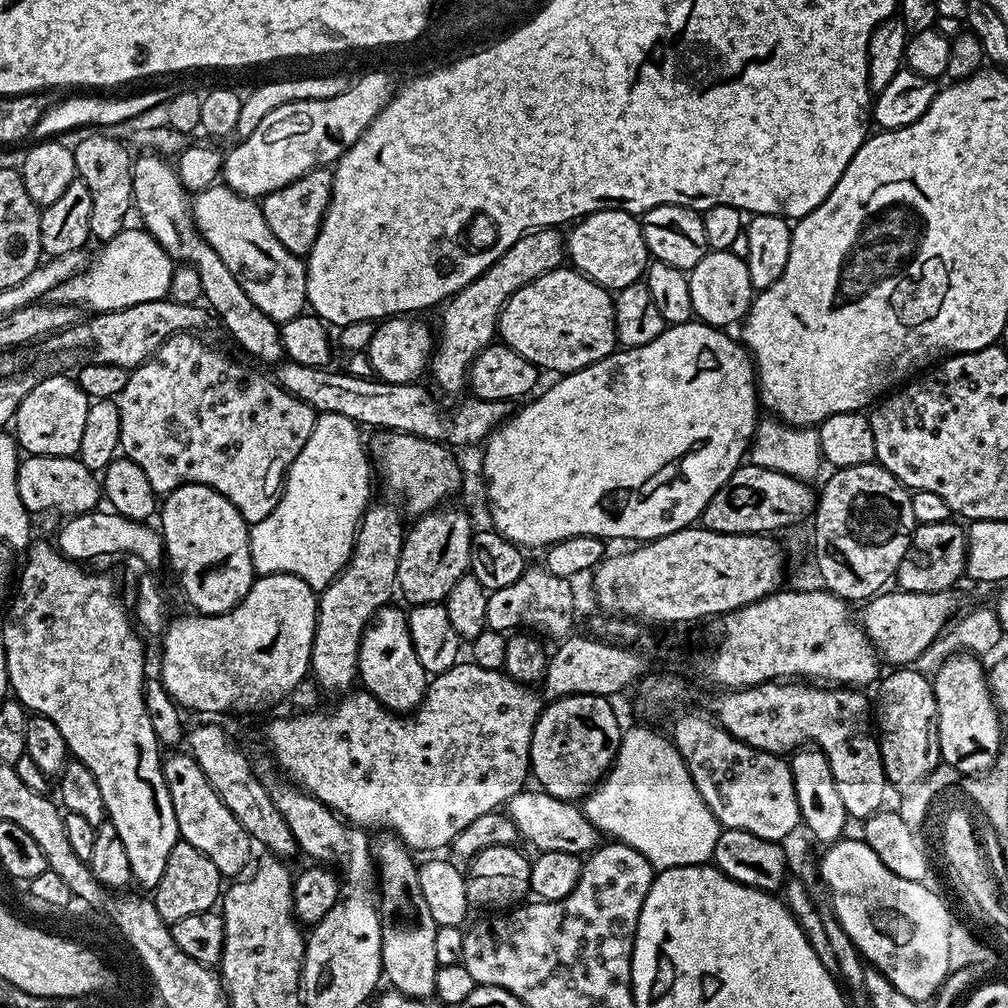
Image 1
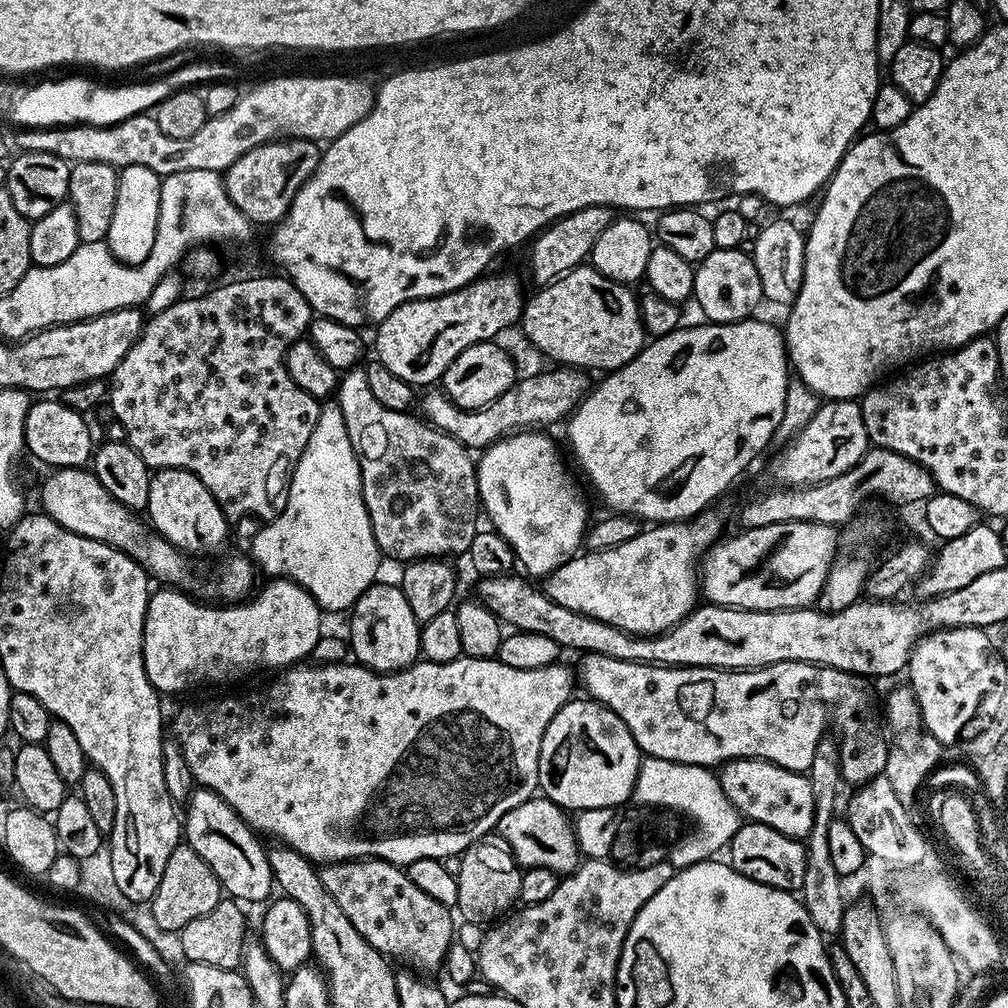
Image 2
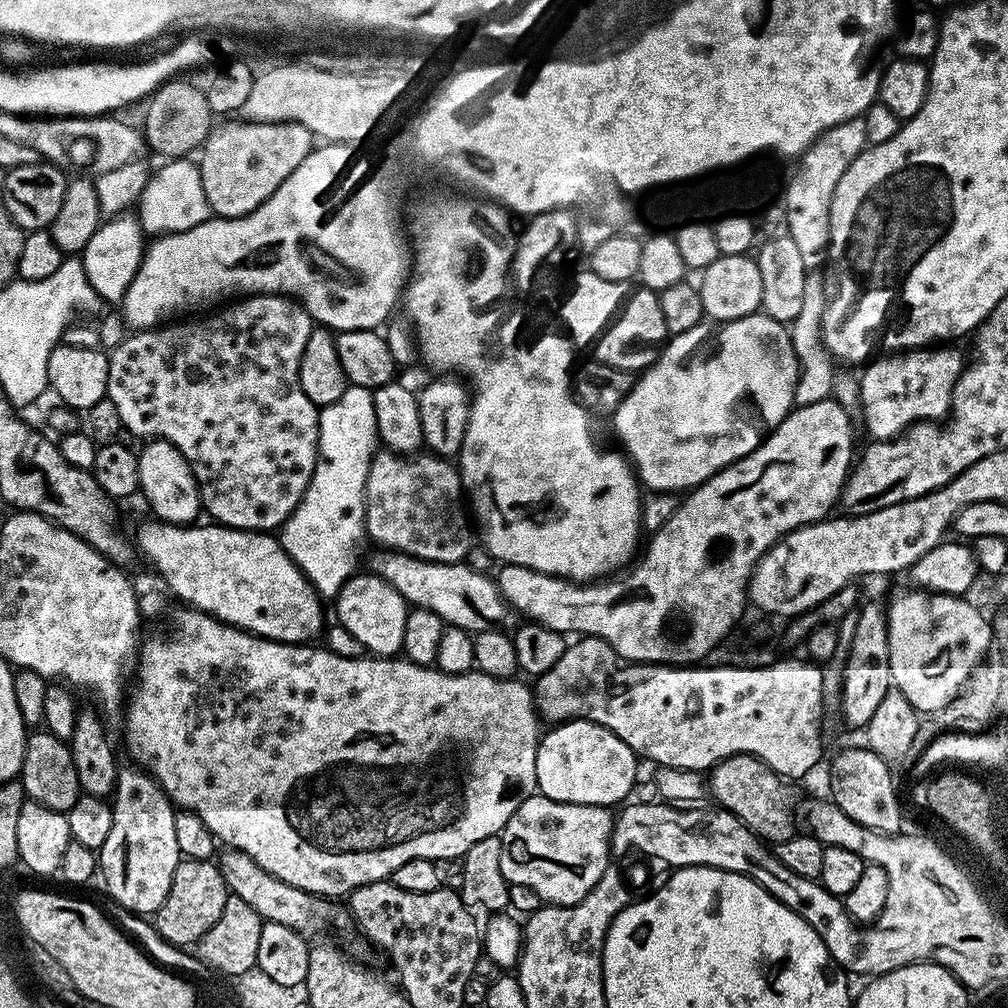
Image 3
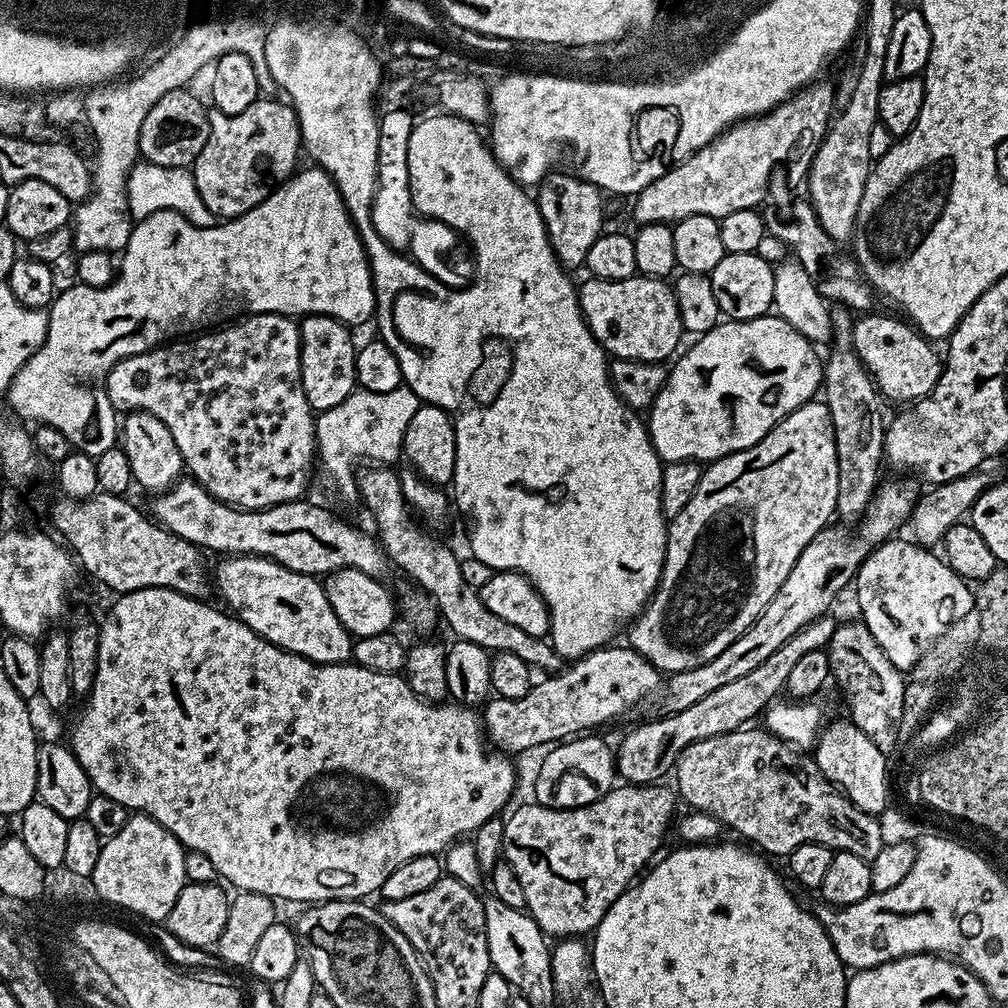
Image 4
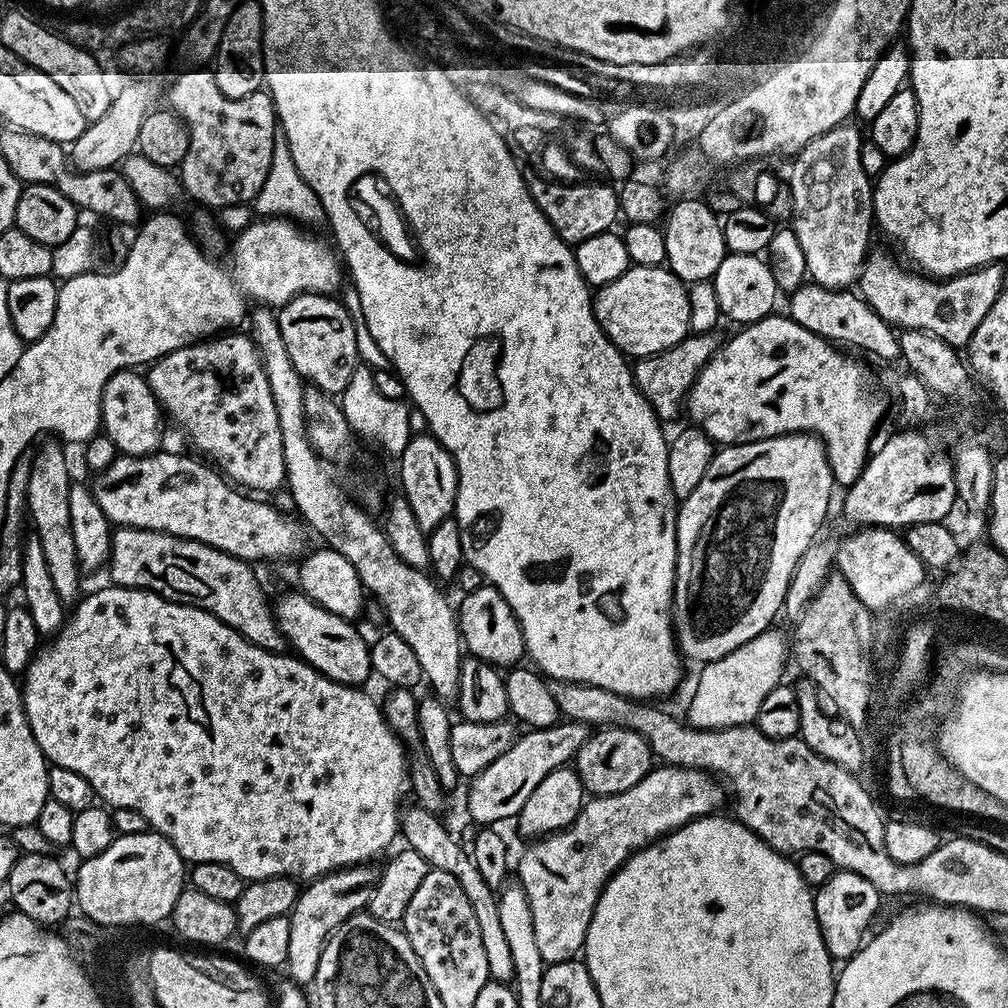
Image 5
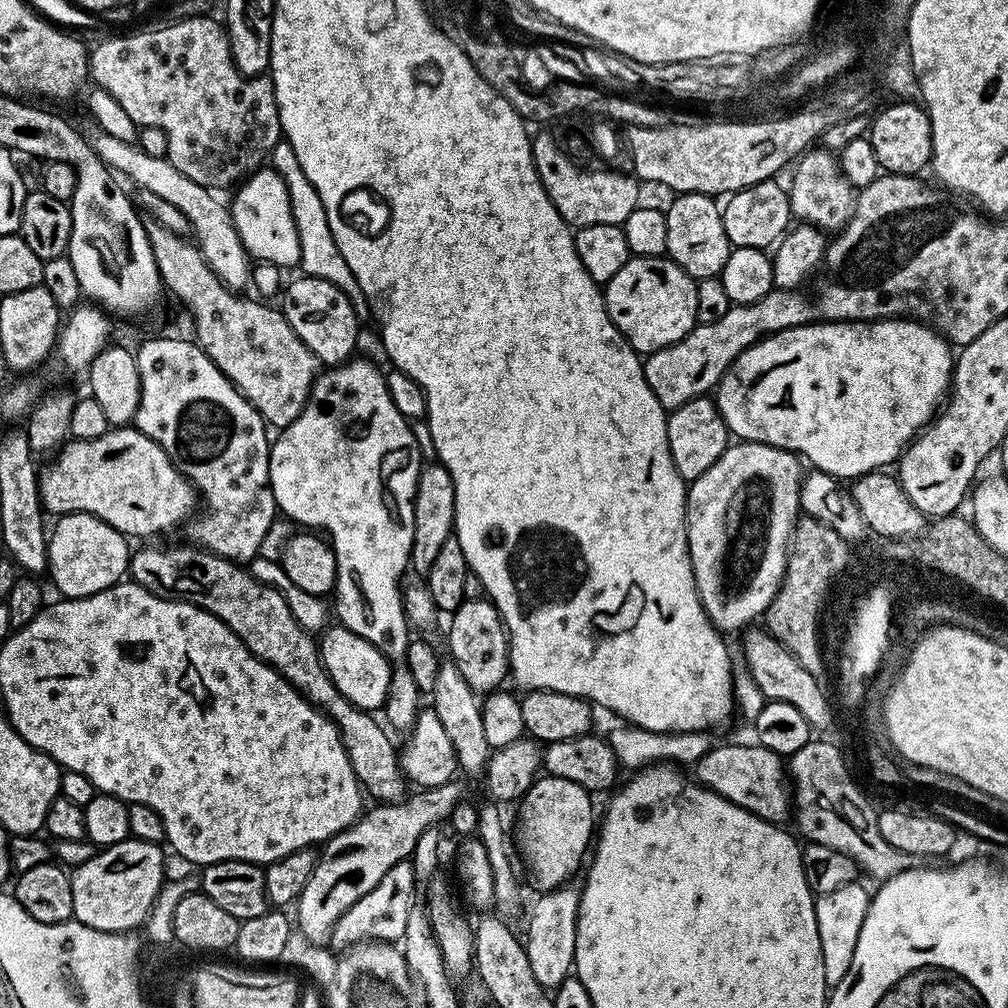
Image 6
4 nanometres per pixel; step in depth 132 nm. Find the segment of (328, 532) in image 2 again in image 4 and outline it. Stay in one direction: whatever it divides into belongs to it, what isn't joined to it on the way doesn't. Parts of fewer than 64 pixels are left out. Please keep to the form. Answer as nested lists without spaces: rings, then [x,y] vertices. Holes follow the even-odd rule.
[[[407,386],[395,388],[386,394],[360,388],[353,390],[342,402],[338,402],[338,406],[315,417],[319,463],[320,460],[324,463],[329,478],[336,483],[336,488],[342,495],[357,495],[356,463],[359,460],[375,462],[380,466],[392,466],[397,463],[396,459],[401,459],[406,426],[410,426],[410,418],[414,418],[421,403],[414,390]]]

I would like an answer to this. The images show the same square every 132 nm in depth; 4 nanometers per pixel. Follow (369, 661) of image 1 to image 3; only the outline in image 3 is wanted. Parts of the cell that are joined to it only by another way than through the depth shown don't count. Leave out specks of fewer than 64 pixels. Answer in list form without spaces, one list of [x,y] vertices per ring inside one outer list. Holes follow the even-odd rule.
[[[374,574],[360,575],[351,576],[342,586],[340,593],[334,597],[335,619],[343,628],[350,630],[350,634],[354,634],[354,638],[358,638],[358,642],[362,642],[362,646],[373,657],[395,657],[403,646],[403,635],[410,605],[402,598],[402,594],[398,594],[398,590],[394,590],[394,586],[390,586],[390,582]]]

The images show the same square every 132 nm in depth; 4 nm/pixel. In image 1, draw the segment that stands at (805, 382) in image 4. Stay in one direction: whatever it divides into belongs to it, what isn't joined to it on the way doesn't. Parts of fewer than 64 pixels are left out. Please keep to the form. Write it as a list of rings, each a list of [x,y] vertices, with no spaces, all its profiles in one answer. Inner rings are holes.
[[[703,322],[665,327],[664,332],[654,338],[654,342],[646,342],[646,346],[620,348],[582,370],[561,375],[557,379],[560,381],[550,385],[537,400],[529,399],[525,408],[520,408],[517,412],[515,409],[514,414],[509,415],[483,445],[488,503],[491,505],[495,530],[506,539],[529,550],[540,547],[543,549],[549,544],[575,536],[598,536],[605,542],[647,542],[695,525],[703,517],[704,508],[710,498],[718,494],[718,490],[745,459],[758,423],[758,373],[754,361],[743,343],[739,339],[731,340],[728,334],[727,331]]]

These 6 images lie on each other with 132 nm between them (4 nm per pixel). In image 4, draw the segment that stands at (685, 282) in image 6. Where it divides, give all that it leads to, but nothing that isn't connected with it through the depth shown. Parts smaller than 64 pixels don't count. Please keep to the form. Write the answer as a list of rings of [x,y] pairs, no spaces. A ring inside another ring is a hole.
[[[639,274],[625,280],[597,280],[588,281],[578,288],[580,310],[584,314],[584,321],[592,332],[594,339],[604,347],[609,357],[621,360],[658,360],[667,361],[672,351],[675,353],[681,347],[680,336],[685,335],[682,318],[678,314],[678,304],[671,287],[663,279]]]

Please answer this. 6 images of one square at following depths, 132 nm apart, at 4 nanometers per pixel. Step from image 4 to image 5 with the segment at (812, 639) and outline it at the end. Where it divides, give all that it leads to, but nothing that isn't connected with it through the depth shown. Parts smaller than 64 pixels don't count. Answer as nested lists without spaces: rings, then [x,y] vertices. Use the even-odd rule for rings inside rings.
[[[601,727],[589,735],[586,742],[576,754],[574,767],[582,782],[585,793],[592,796],[609,796],[622,794],[622,790],[630,790],[630,786],[638,786],[642,778],[652,771],[654,757],[652,746],[640,732],[629,728]]]

